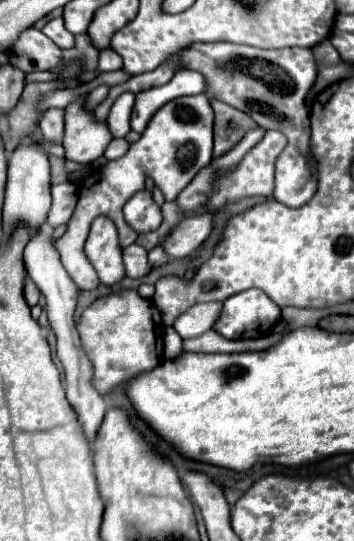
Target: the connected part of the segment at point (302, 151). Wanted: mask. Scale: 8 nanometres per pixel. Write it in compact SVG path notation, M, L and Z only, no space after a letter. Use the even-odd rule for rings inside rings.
M195 43L169 61L159 65L151 73L129 79L125 85L115 85L109 89L105 101L97 105L97 119L107 119L113 101L125 93L141 93L145 89L165 85L181 69L193 69L205 77L207 93L217 101L223 101L239 111L245 111L259 127L283 131L289 139L285 151L277 159L275 167L275 193L273 197L289 207L301 207L311 201L317 191L317 159L311 153L311 121L309 109L305 107L305 93L317 77L317 67L313 53L309 49L257 49L237 43Z

